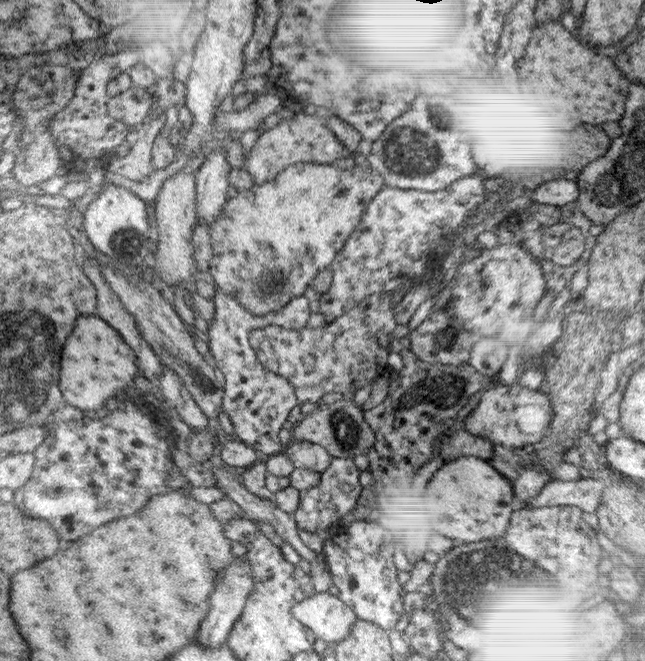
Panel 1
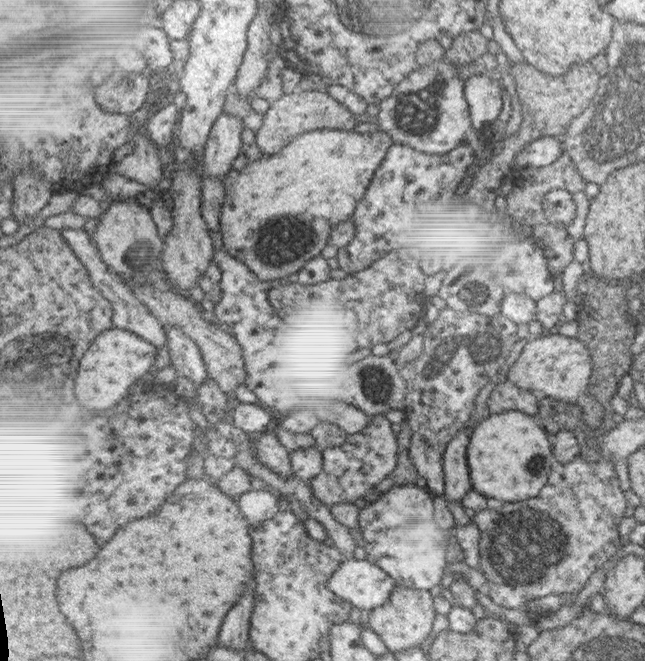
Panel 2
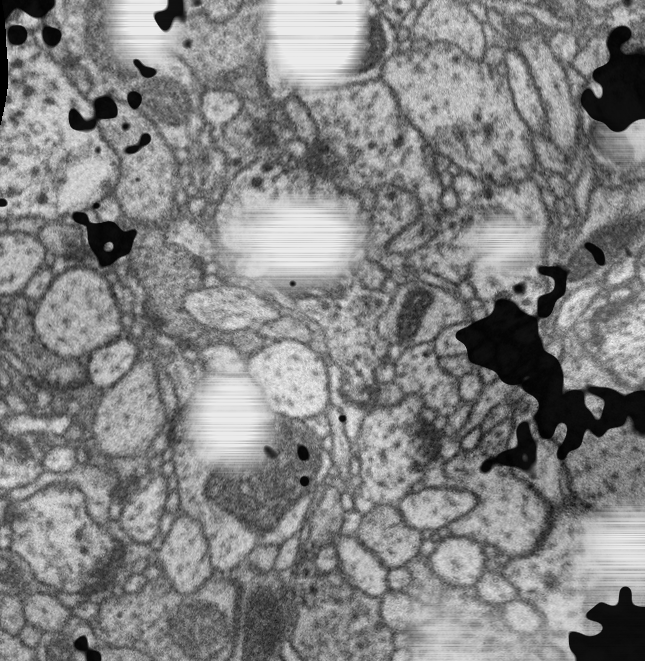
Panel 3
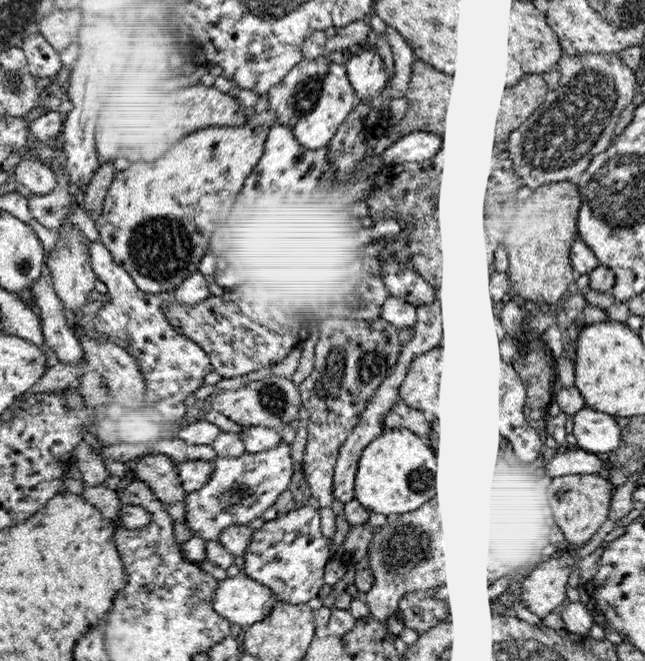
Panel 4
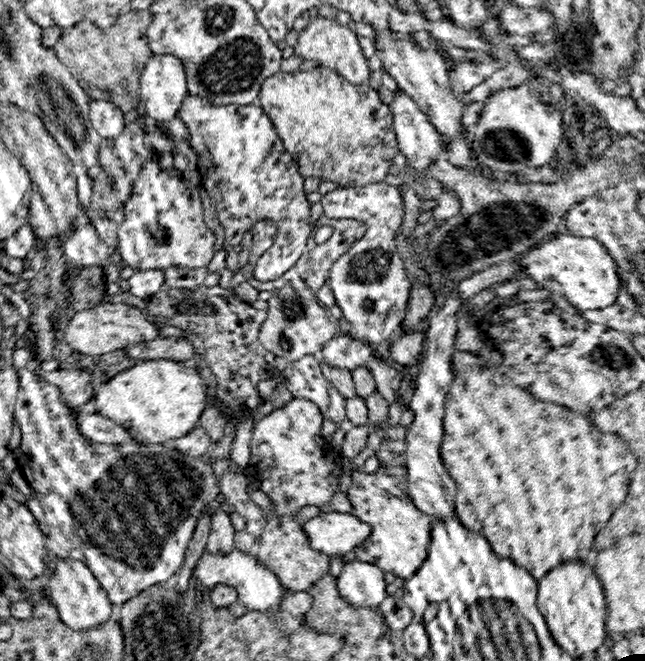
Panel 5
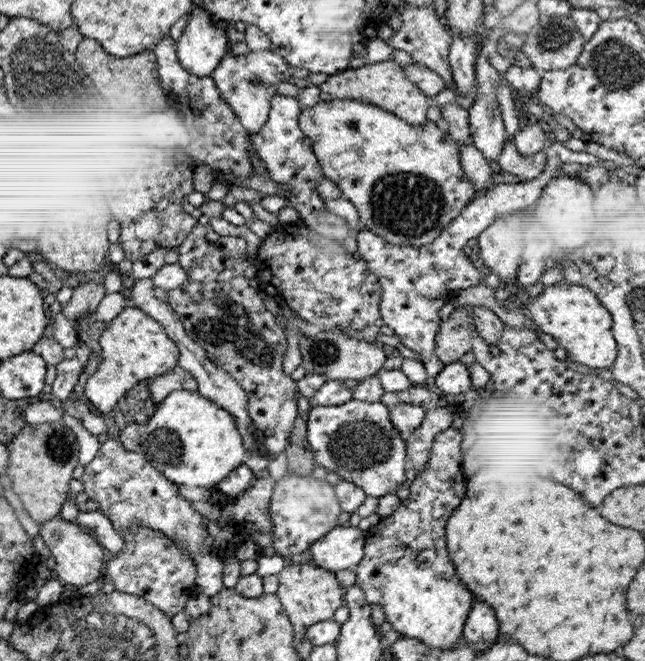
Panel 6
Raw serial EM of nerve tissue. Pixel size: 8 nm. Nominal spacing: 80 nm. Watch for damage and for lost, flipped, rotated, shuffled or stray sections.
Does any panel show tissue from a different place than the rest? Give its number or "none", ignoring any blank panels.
none

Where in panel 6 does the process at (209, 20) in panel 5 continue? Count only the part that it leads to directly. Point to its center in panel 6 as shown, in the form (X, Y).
(246, 84)

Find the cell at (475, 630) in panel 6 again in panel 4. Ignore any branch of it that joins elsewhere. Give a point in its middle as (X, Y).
(91, 657)

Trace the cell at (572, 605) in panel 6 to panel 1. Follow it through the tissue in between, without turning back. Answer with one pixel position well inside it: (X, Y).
(122, 598)

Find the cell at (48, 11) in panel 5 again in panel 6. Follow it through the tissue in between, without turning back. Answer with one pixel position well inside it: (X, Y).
(127, 8)

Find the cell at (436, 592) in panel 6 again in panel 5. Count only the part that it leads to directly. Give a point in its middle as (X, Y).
(401, 533)

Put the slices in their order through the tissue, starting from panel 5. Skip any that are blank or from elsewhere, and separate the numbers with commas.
5, 3, 1, 2, 4, 6

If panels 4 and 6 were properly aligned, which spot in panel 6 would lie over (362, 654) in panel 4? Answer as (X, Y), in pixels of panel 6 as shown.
(229, 624)

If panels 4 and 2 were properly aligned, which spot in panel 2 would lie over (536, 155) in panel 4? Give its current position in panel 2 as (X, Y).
(602, 144)

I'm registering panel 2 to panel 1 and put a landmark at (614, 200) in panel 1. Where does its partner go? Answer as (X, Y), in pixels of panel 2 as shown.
(600, 159)

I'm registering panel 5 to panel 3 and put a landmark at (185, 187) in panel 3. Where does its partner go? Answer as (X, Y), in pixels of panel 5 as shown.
(89, 204)

